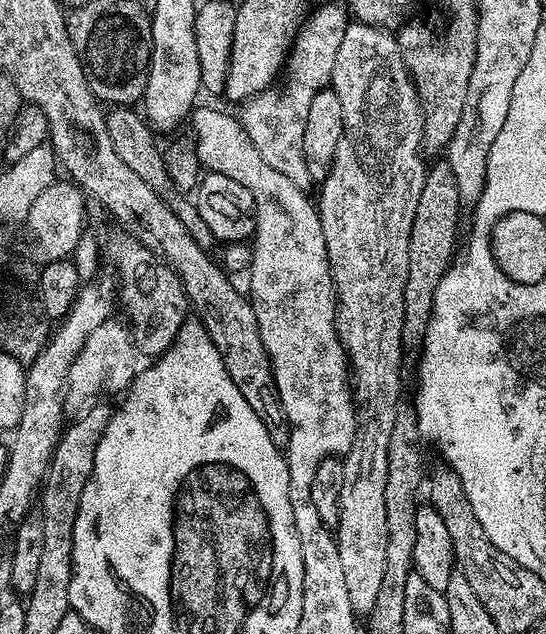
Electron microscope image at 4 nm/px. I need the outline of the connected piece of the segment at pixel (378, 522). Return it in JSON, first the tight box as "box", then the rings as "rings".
{"box":[317,22,428,618],"rings":[[[358,22],[348,23],[345,36],[337,46],[337,58],[333,61],[333,74],[331,75],[331,89],[337,94],[341,102],[341,142],[337,142],[337,154],[333,158],[333,166],[329,174],[321,182],[323,188],[317,196],[317,207],[321,218],[321,230],[325,234],[325,250],[329,254],[329,270],[335,283],[335,327],[339,329],[339,341],[347,352],[349,365],[349,379],[355,401],[355,437],[353,446],[342,457],[345,470],[345,483],[341,485],[341,518],[337,529],[335,545],[341,550],[341,567],[345,573],[345,583],[349,593],[349,602],[353,605],[356,617],[366,618],[377,602],[377,594],[381,587],[385,571],[385,478],[389,474],[389,438],[393,435],[393,418],[398,410],[403,392],[403,311],[405,310],[405,282],[409,278],[409,234],[413,230],[413,214],[417,214],[417,201],[421,198],[421,186],[425,186],[428,165],[423,164],[423,111],[419,105],[415,83],[411,80],[409,70],[401,58],[398,39],[386,28],[374,28],[368,24]]]}

